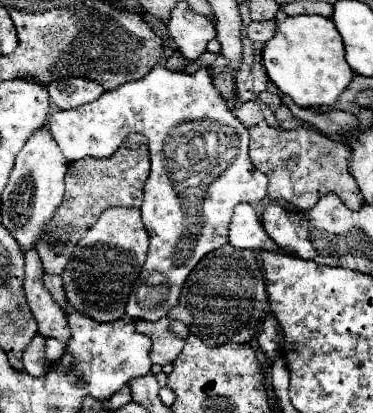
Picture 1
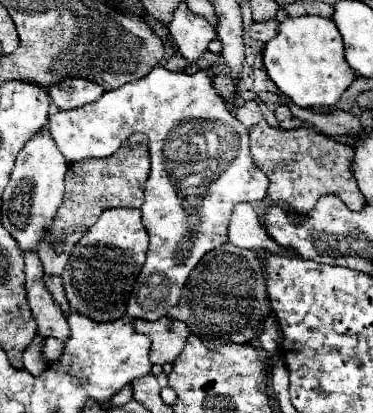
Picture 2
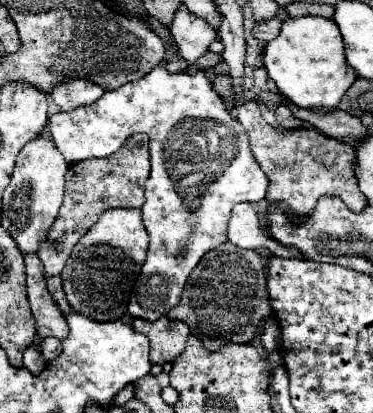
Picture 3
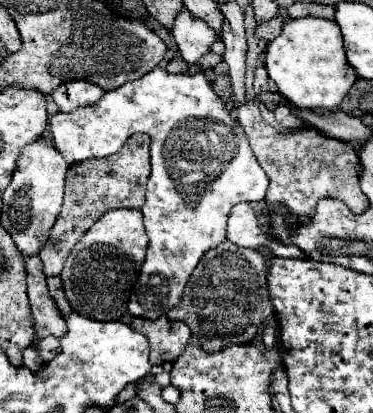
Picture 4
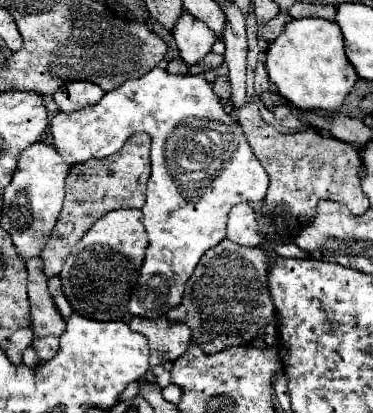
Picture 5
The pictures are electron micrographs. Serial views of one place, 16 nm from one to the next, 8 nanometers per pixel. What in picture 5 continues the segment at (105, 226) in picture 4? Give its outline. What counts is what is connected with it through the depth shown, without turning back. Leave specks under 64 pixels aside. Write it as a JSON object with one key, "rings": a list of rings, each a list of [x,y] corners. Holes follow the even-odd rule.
{"rings":[[[140,210],[106,212],[72,248],[60,272],[62,290],[74,312],[102,322],[126,318],[130,294],[140,276],[146,246],[148,236],[142,224]]]}

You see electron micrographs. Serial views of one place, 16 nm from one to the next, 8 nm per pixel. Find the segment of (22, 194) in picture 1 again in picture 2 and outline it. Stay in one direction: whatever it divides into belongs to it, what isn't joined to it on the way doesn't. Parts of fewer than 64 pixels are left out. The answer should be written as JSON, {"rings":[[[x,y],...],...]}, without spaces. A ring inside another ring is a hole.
{"rings":[[[46,128],[36,132],[16,156],[10,182],[2,194],[2,226],[12,234],[24,252],[36,250],[38,240],[44,238],[46,226],[52,222],[52,216],[56,216],[64,196],[66,168],[68,164]]]}

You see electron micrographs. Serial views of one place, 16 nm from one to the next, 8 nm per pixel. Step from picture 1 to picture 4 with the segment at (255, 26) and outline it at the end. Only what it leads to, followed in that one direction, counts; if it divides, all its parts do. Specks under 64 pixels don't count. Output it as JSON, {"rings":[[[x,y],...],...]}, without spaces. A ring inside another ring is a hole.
{"rings":[[[286,14],[278,16],[278,18],[272,18],[270,22],[264,22],[264,24],[258,24],[256,30],[254,30],[254,36],[264,40],[264,42],[272,42],[272,38],[276,38],[280,34],[280,26],[284,22],[284,18],[288,18]]]}

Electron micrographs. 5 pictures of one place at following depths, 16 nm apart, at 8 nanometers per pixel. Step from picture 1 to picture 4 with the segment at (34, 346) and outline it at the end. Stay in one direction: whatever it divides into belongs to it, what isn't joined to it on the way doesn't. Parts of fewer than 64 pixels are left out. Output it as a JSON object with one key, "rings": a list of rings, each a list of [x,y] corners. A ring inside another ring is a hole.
{"rings":[[[30,346],[30,348],[26,348],[26,350],[24,350],[24,366],[26,366],[28,370],[36,372],[42,364],[44,364],[44,360],[38,356],[38,352],[36,352],[36,348],[34,348],[34,346]]]}

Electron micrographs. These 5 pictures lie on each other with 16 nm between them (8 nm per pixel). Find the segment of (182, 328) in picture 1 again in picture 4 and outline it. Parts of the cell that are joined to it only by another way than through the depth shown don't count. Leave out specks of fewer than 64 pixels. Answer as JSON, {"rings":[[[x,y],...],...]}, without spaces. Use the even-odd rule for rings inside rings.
{"rings":[[[166,316],[158,320],[134,318],[132,330],[150,340],[150,364],[174,362],[184,352],[190,338],[190,330],[184,322],[170,322]]]}

